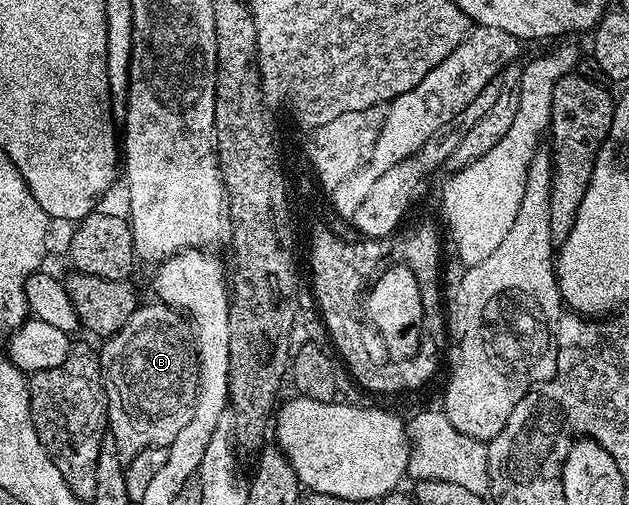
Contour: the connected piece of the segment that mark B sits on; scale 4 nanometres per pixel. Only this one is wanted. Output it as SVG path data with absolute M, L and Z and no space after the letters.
M153 300L150 306L138 305L131 312L131 316L127 320L127 324L123 324L123 328L119 328L119 332L115 332L111 337L104 339L102 350L99 350L99 369L101 377L105 383L105 401L109 407L109 421L107 423L108 437L113 439L115 448L119 452L122 460L134 458L139 452L143 452L143 448L151 448L152 446L169 447L171 440L175 440L175 436L179 436L179 431L185 427L187 420L193 411L193 401L197 395L197 360L194 351L191 349L190 343L181 339L180 326L183 326L183 318L178 311L172 306L166 306L160 300Z

